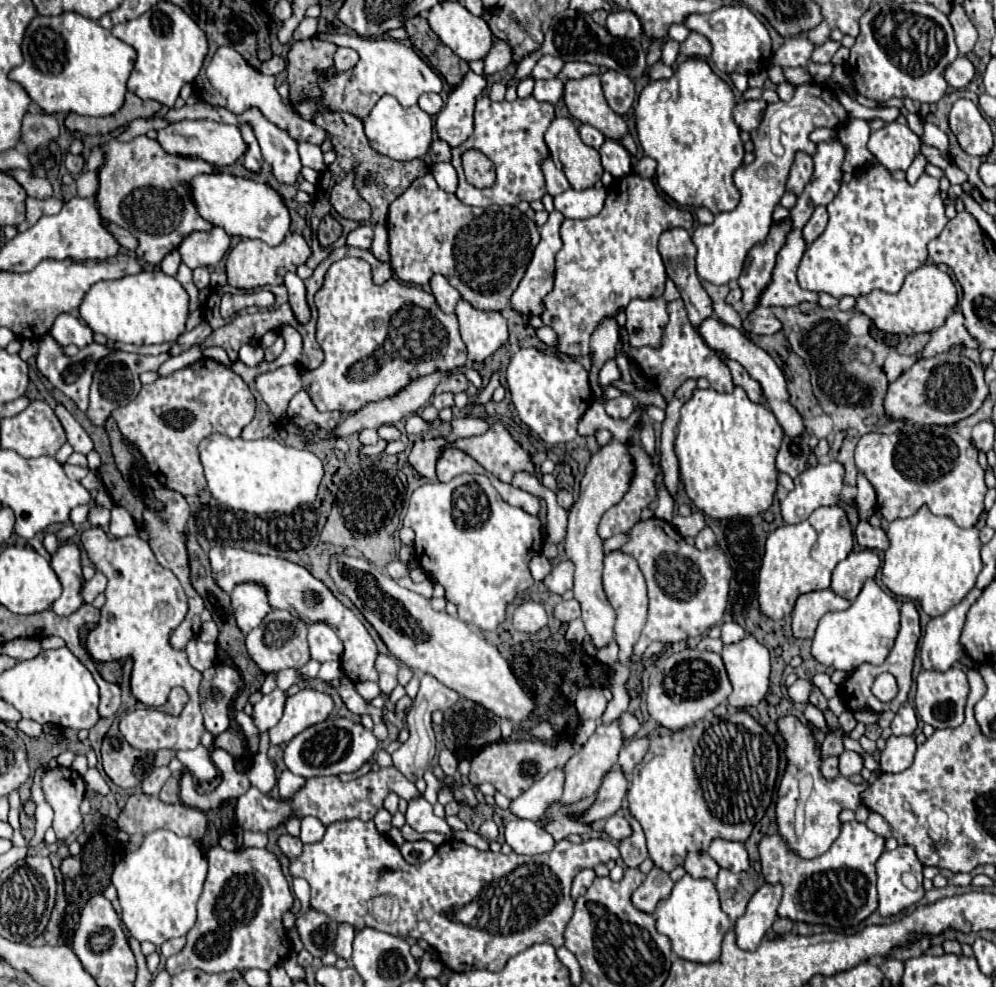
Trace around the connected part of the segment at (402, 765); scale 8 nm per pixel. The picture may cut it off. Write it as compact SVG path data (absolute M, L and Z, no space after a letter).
M423 675L421 679L421 687L419 693L413 701L413 705L407 709L407 729L409 729L409 739L391 755L395 767L409 779L409 781L417 781L423 777L423 773L431 767L431 759L435 755L435 733L431 729L431 715L433 711L447 711L455 701L459 699L459 695L455 691L451 691L449 687L441 685L433 675Z

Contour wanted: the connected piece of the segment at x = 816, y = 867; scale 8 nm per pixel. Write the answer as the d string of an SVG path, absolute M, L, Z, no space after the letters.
M859 821L841 823L841 833L833 845L813 859L801 859L797 853L787 849L785 839L779 833L765 835L759 841L765 881L783 885L779 917L829 925L833 931L855 927L877 909L875 861L883 851L885 839Z

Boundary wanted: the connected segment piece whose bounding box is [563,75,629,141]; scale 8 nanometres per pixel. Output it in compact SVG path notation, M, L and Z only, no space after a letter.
M599 75L567 81L563 99L577 121L597 127L607 139L621 141L629 133L623 117L607 105Z

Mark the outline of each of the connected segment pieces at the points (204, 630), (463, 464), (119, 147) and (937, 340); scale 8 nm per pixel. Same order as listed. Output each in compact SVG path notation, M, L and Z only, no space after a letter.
M213 620L202 624L201 631L199 631L199 639L201 639L201 641L205 641L205 643L215 643L217 637L218 627Z
M457 447L443 449L439 459L437 459L437 479L441 483L447 483L447 481L451 481L453 477L457 477L461 473L489 475L471 455L463 453L461 449L457 449Z
M139 135L133 137L131 141L117 141L115 137L103 141L101 145L103 157L105 161L99 167L99 191L97 191L97 205L99 205L99 213L105 221L117 223L123 229L131 231L131 235L137 239L137 257L157 265L169 251L177 249L181 245L181 241L193 233L193 231L209 231L213 225L207 223L195 209L193 199L191 199L191 191L189 191L189 181L195 175L201 173L213 173L213 167L201 159L191 159L191 157L181 157L181 155L171 155L167 151L163 151L163 147L155 141L149 139L147 135Z
M953 311L945 325L939 327L931 341L925 345L925 349L921 351L919 357L933 357L933 353L943 353L945 349L953 347L953 345L965 345L965 347L979 347L977 341L973 341L973 337L969 337L969 331L963 325L963 313L961 311Z

